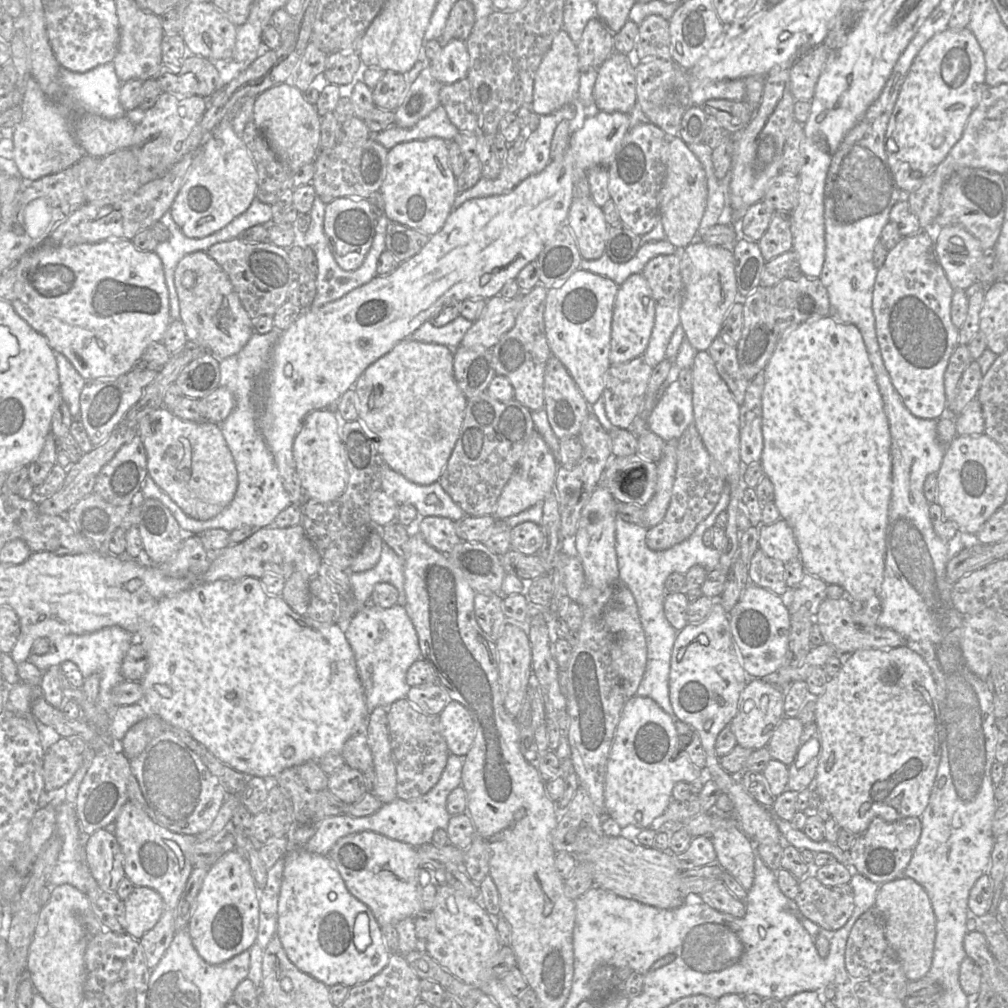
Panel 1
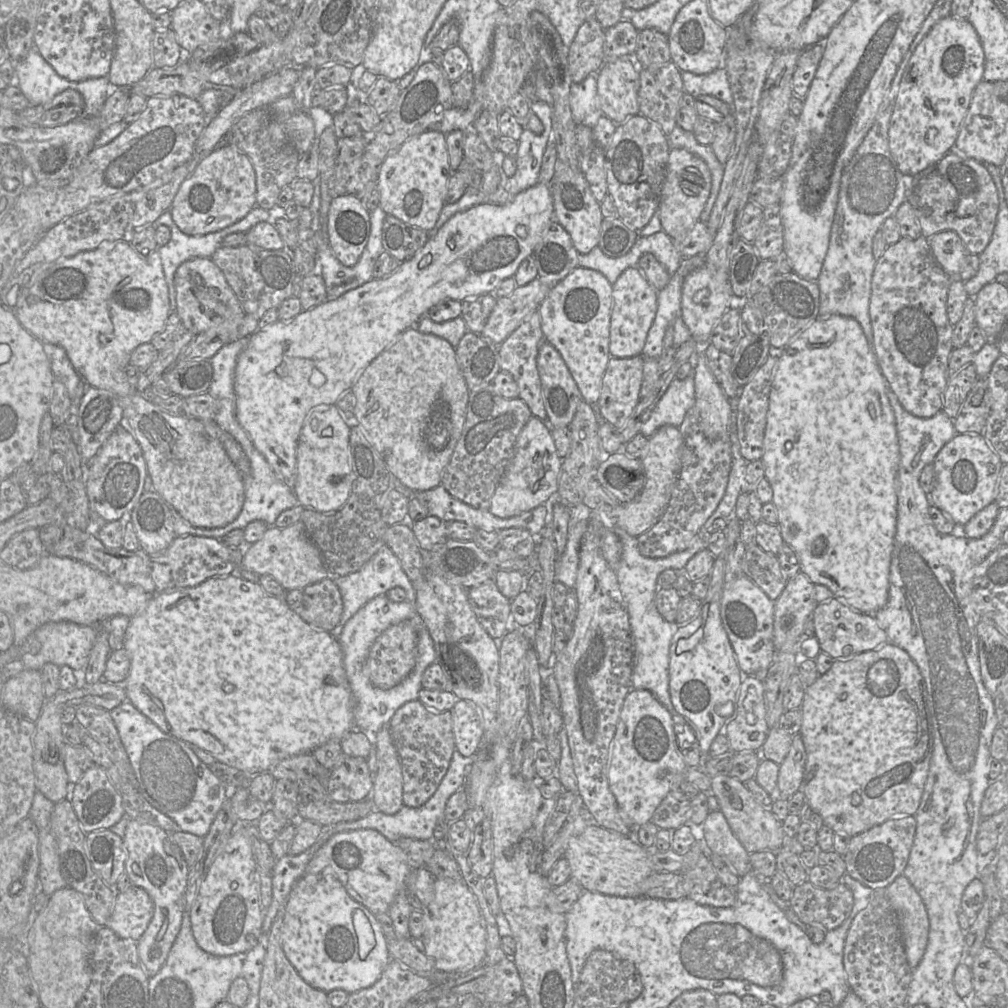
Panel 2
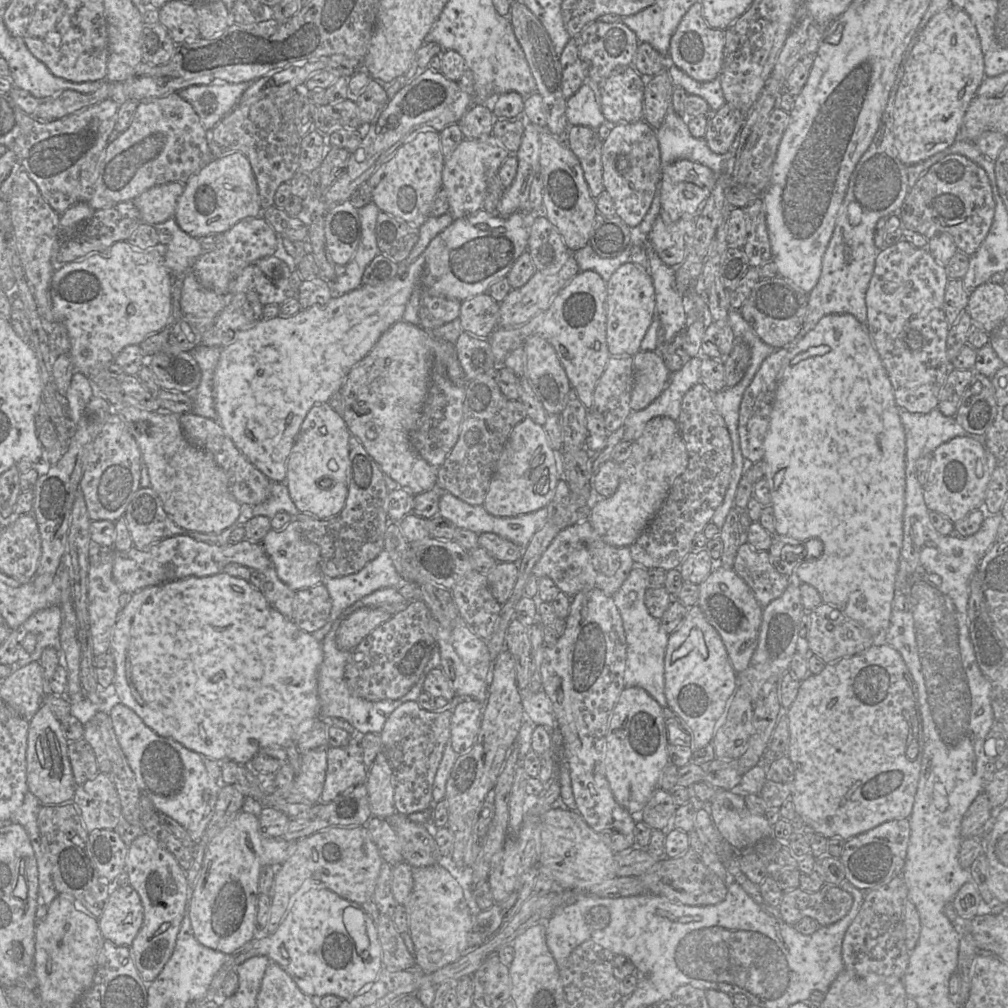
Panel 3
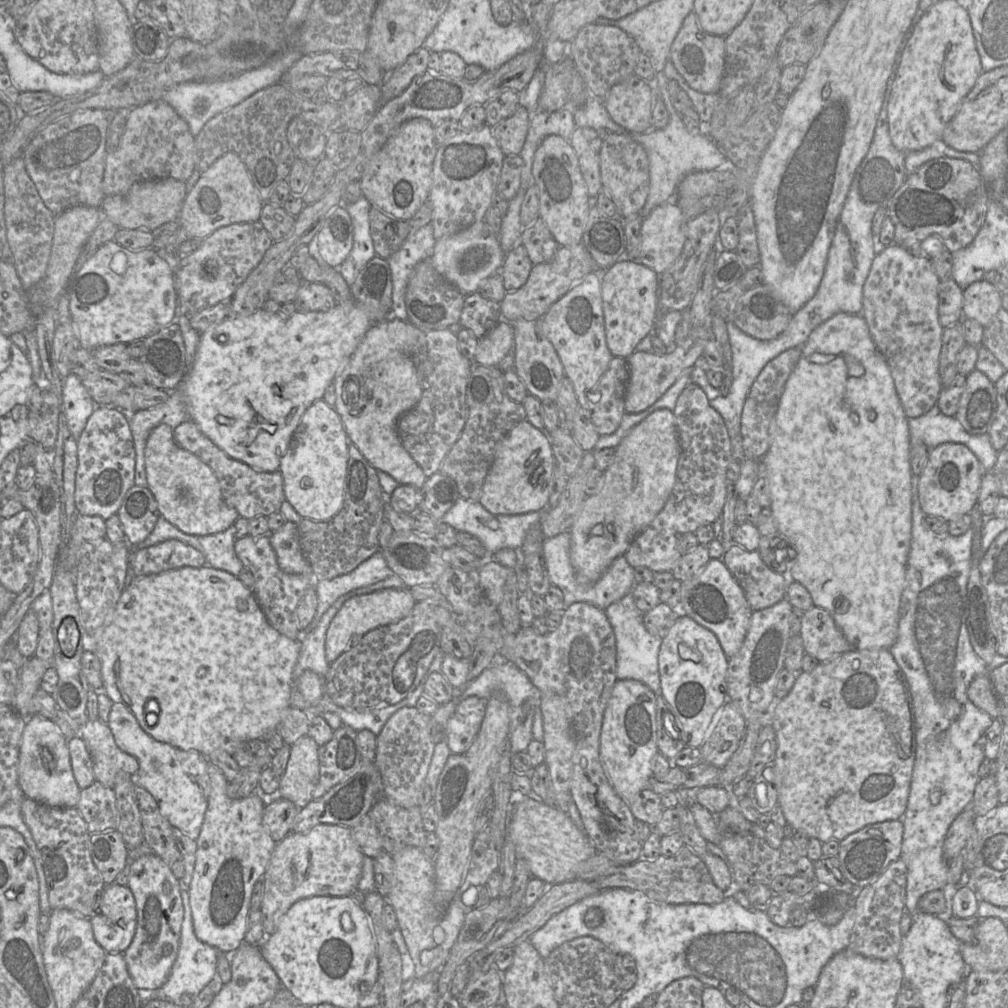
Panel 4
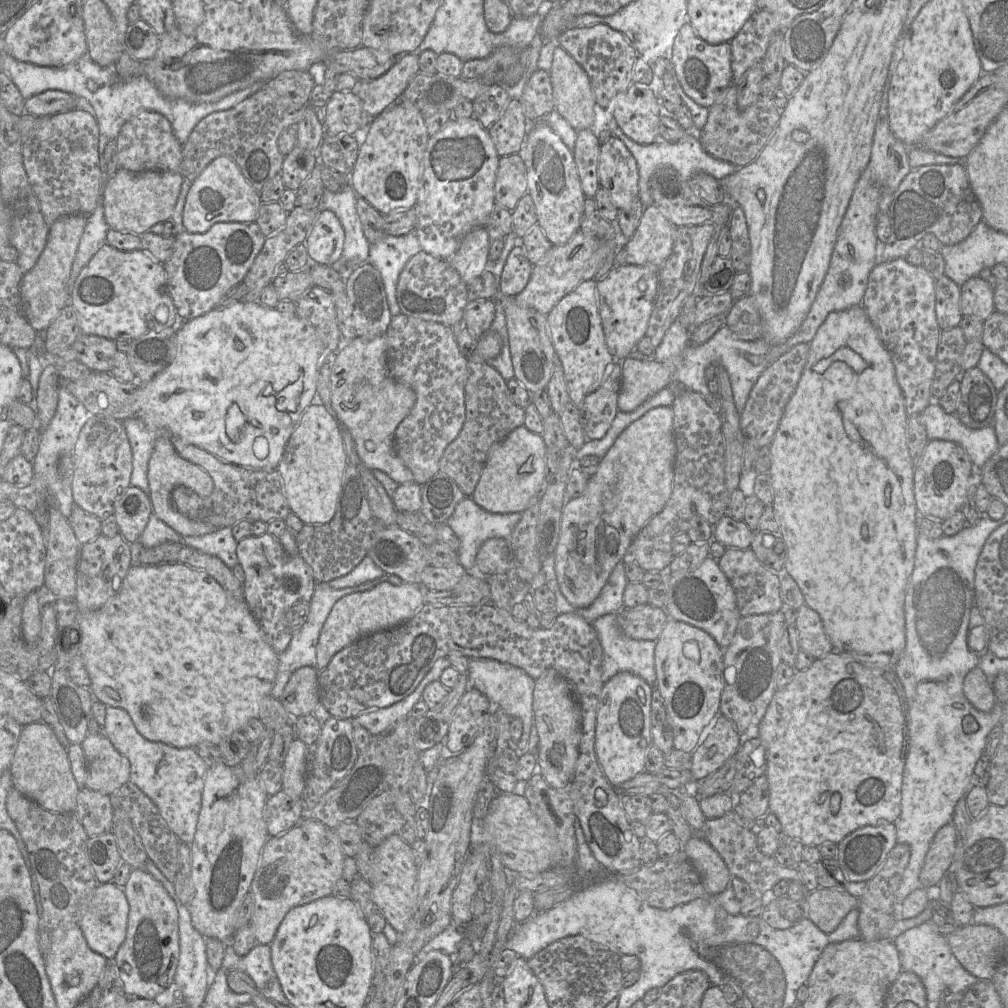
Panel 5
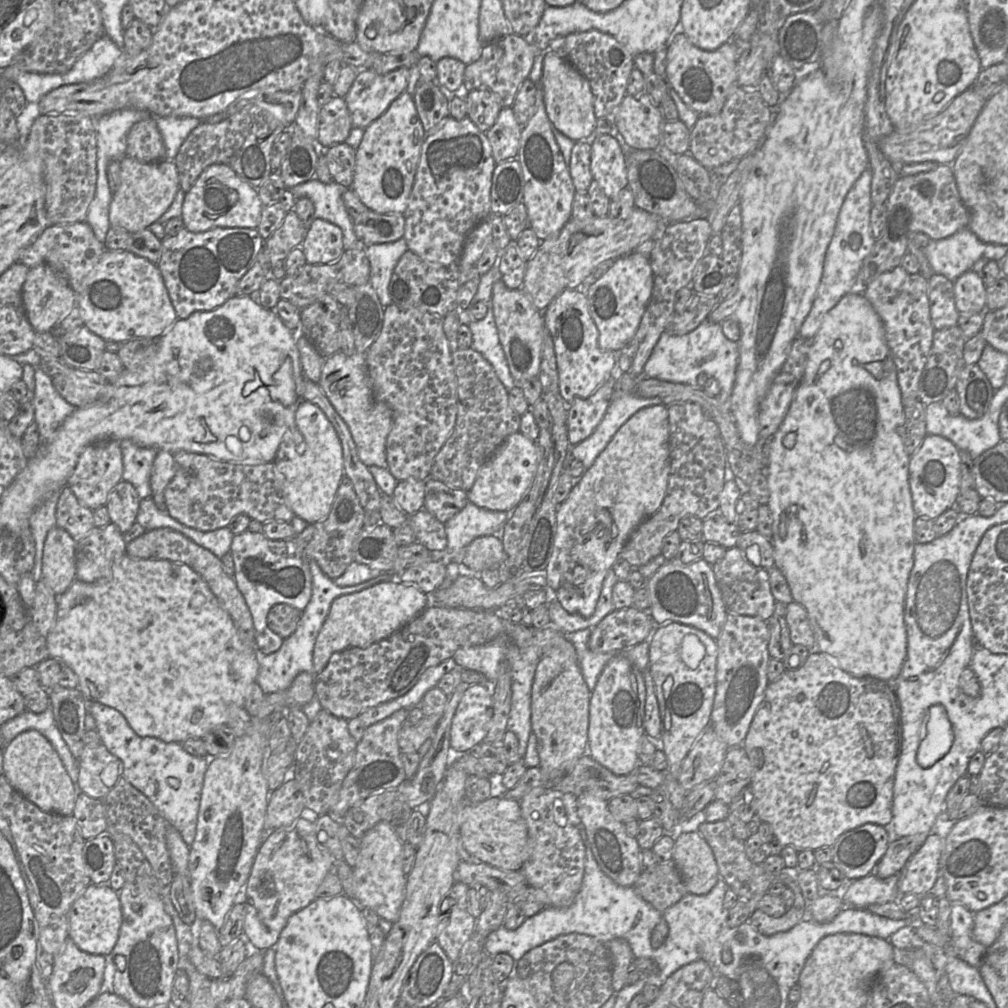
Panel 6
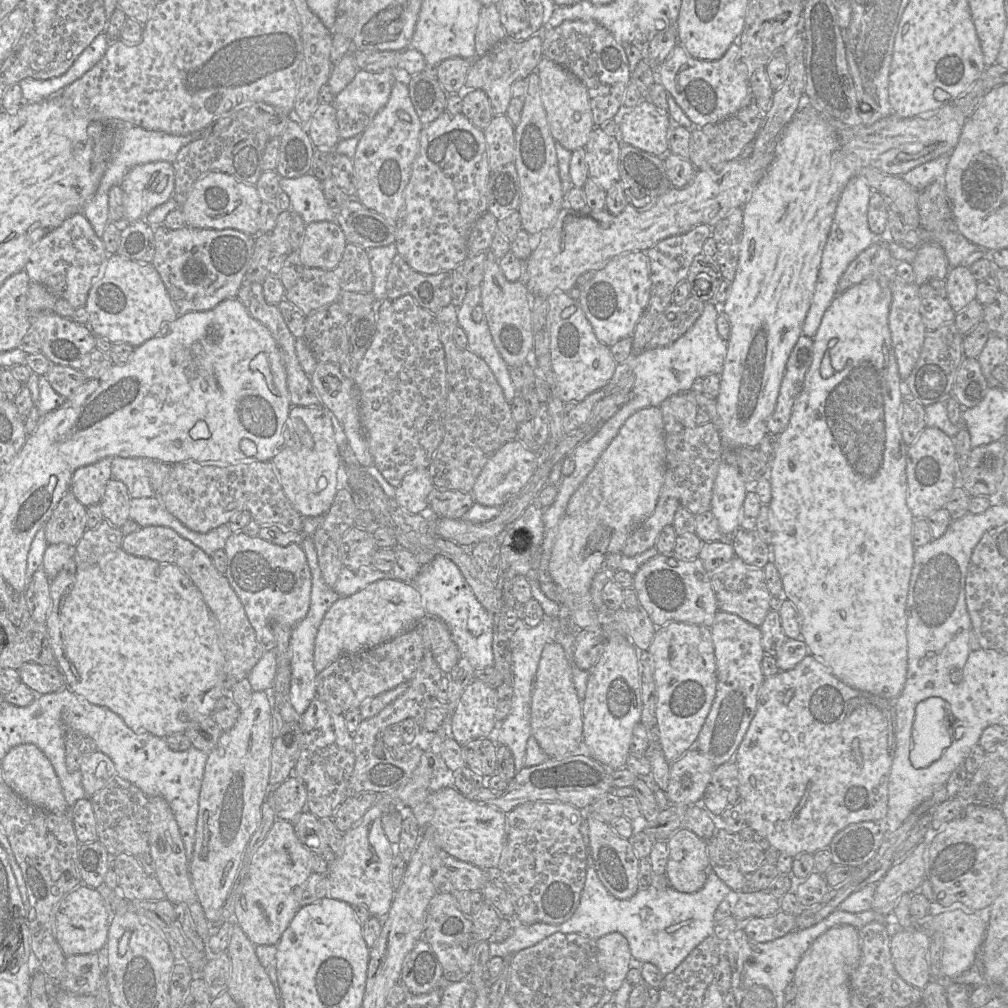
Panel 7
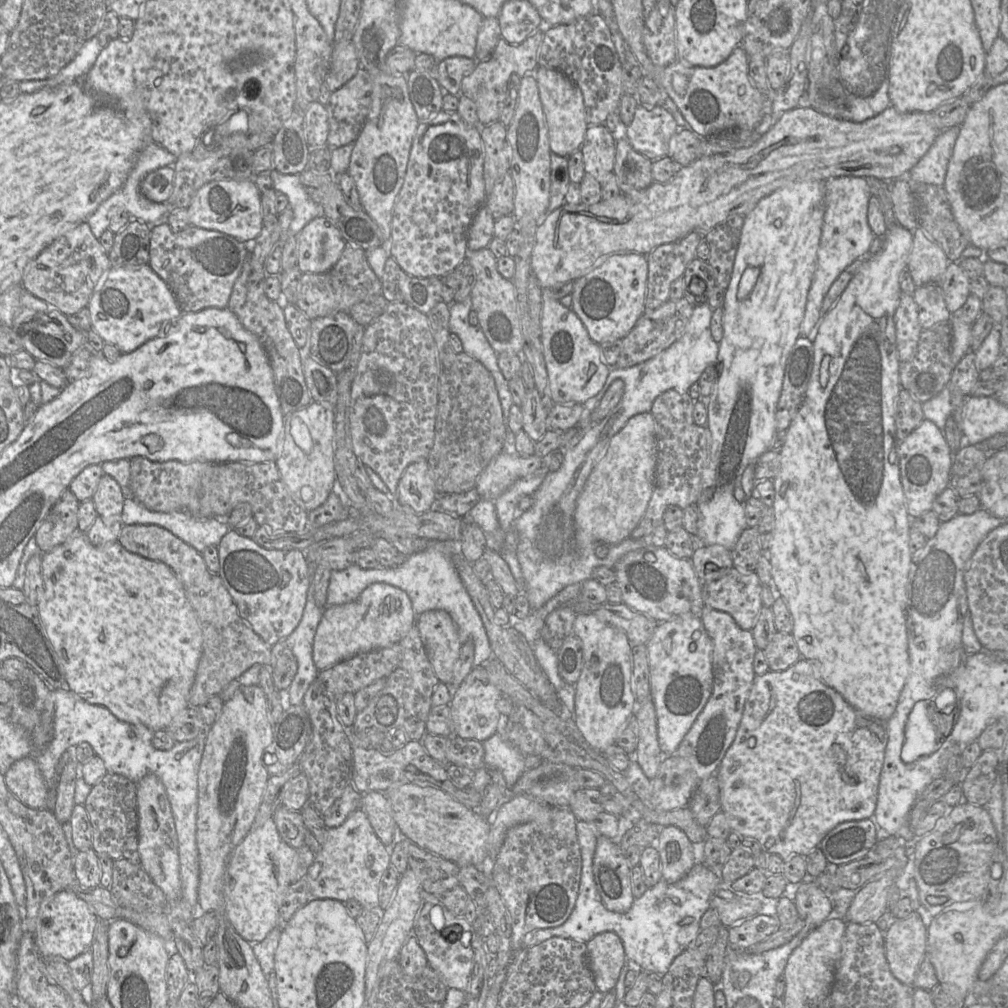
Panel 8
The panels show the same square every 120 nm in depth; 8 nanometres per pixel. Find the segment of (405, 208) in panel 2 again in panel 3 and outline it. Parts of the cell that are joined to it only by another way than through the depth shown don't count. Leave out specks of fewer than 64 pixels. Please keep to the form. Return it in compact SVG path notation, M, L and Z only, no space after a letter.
M419 131L404 142L367 180L372 191L372 201L381 211L420 227L429 217L434 197L442 188L444 162L439 132Z

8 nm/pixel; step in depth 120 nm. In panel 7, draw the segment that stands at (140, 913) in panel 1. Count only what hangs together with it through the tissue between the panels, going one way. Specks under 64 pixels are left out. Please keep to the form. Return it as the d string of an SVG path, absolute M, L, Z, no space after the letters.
M81 884L59 903L54 924L56 940L66 957L99 952L107 943L114 914L98 889Z

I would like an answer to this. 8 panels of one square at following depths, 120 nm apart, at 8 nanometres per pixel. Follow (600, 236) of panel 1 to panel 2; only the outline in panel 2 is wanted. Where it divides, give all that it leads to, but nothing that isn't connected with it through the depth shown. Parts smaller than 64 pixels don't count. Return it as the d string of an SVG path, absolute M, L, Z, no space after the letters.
M557 159L555 172L548 184L553 199L554 219L569 233L579 254L587 254L598 246L603 215L581 170L573 170Z

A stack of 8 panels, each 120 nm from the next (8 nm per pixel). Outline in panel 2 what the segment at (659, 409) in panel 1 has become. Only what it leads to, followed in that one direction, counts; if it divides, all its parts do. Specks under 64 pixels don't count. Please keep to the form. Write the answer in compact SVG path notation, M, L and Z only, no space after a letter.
M694 370L685 379L675 378L663 394L640 433L651 437L660 427L679 427L687 411L695 405Z

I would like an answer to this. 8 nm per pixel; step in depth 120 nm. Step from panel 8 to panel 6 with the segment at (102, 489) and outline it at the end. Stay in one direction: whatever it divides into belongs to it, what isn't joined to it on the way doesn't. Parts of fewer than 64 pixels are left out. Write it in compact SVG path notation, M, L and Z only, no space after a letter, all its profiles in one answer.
M121 480L109 493L105 507L111 523L121 533L124 534L136 523L140 501L136 489L126 481Z

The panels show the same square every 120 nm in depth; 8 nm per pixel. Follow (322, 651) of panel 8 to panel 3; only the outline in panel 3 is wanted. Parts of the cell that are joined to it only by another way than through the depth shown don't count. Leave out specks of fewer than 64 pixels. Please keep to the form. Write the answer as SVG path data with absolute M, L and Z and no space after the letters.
M364 607L344 619L337 631L336 645L343 651L354 650L375 628L392 617L383 608Z

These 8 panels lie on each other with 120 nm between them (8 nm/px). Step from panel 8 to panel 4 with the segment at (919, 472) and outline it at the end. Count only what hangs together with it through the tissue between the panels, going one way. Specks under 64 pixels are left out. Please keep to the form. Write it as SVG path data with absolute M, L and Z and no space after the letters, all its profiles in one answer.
M946 442L930 448L928 461L917 478L918 496L923 512L946 522L969 514L977 506L982 477L982 465L966 445Z

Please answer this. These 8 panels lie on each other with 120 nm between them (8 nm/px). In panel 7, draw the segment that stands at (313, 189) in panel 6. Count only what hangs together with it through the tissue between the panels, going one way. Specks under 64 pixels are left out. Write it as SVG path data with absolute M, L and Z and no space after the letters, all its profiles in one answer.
M312 173L295 178L280 177L279 185L289 196L290 210L299 214L306 225L315 221L336 222L336 213L324 197L321 180Z

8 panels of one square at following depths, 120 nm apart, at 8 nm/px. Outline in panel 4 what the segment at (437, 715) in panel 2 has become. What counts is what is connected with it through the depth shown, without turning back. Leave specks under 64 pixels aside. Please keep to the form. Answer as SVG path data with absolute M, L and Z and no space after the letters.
M416 707L396 711L377 735L375 764L382 778L382 796L400 807L418 806L435 745L431 715L419 712Z

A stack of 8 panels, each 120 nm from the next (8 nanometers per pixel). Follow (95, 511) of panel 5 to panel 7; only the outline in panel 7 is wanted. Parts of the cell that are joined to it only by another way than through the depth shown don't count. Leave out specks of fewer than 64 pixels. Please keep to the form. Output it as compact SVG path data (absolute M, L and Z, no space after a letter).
M104 458L75 470L70 490L85 507L100 503L105 487L112 478L111 459Z

